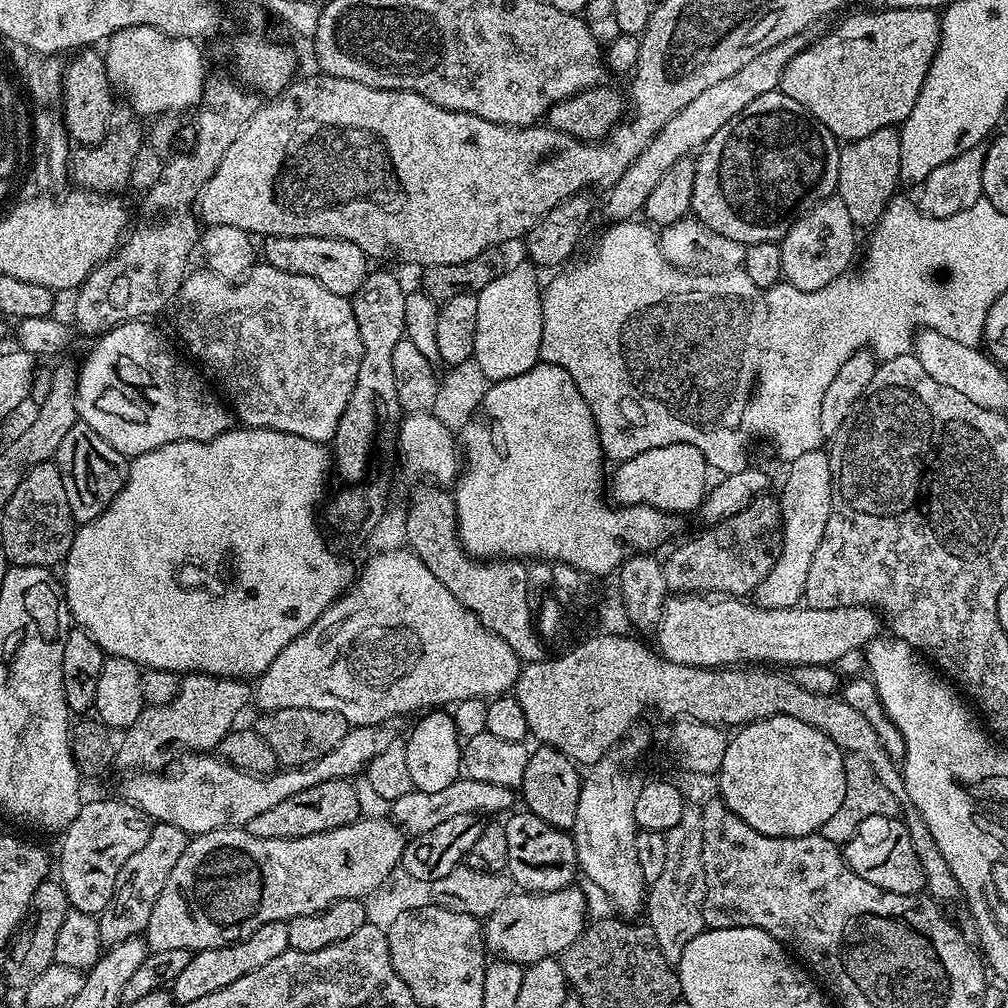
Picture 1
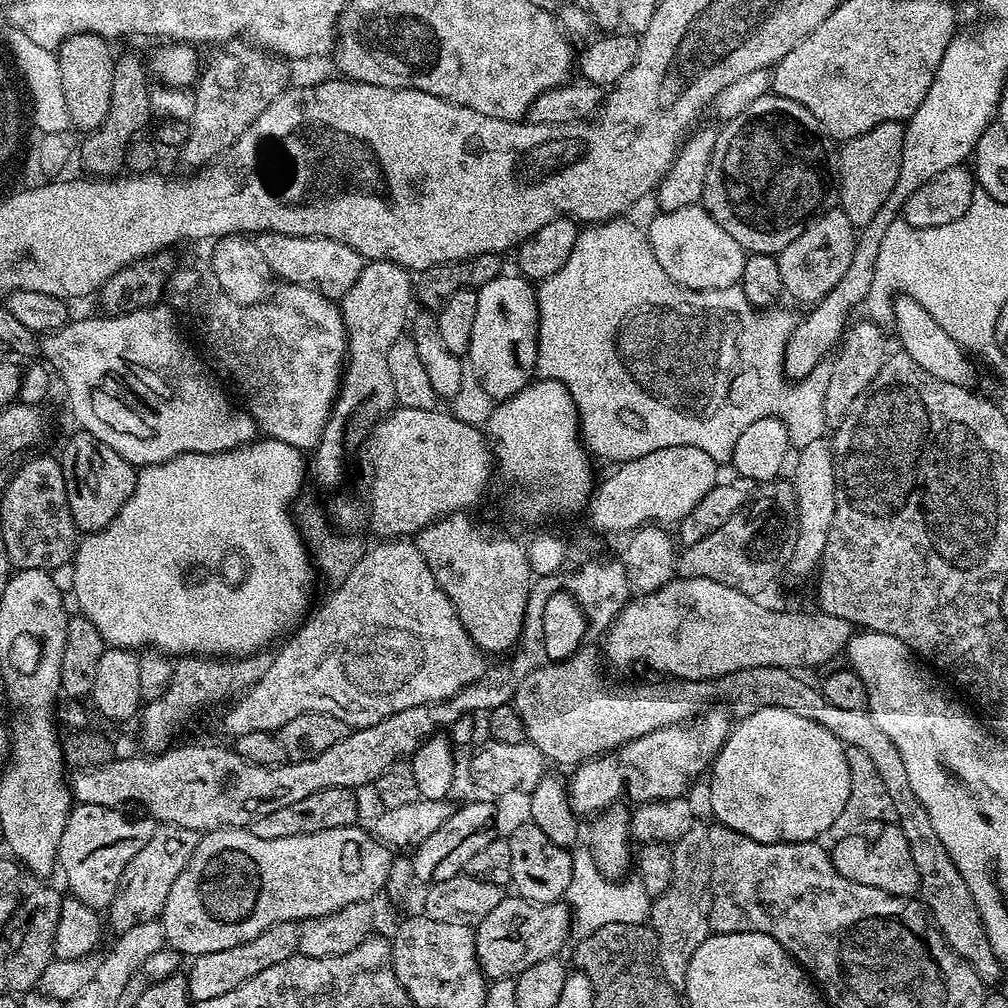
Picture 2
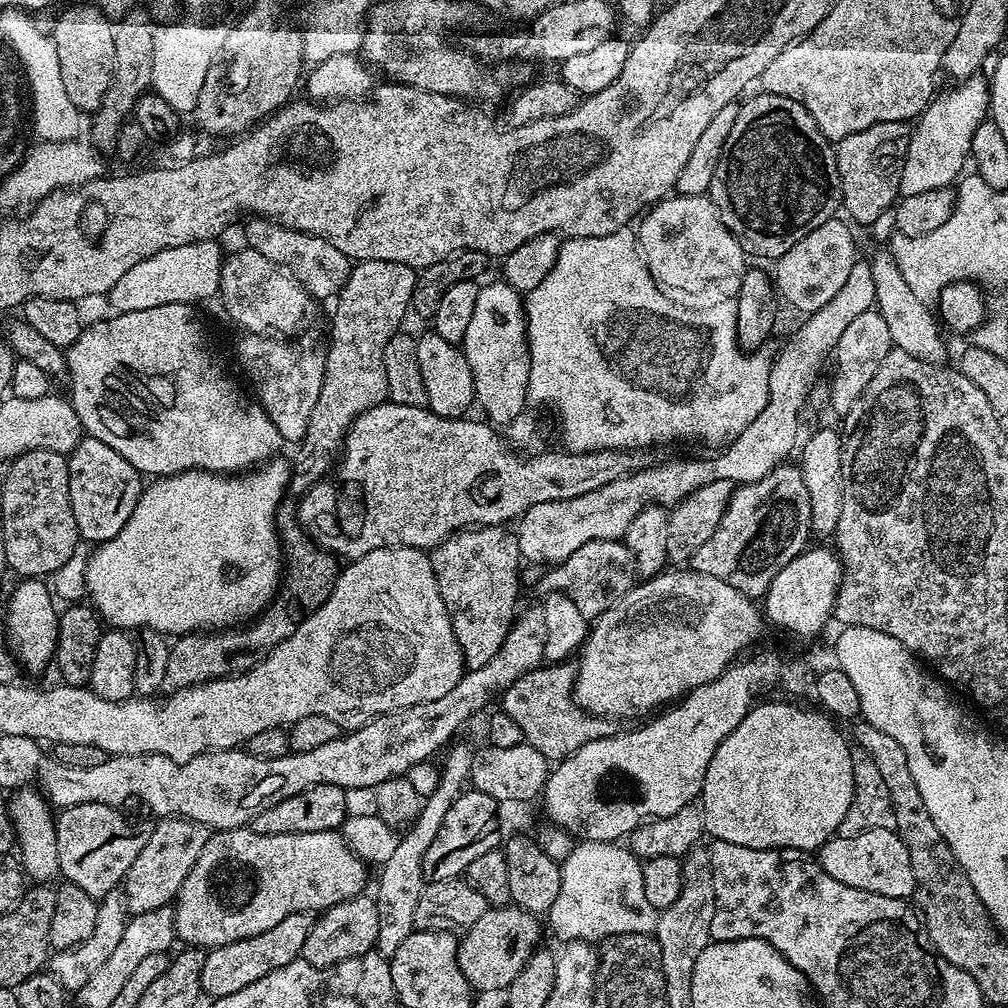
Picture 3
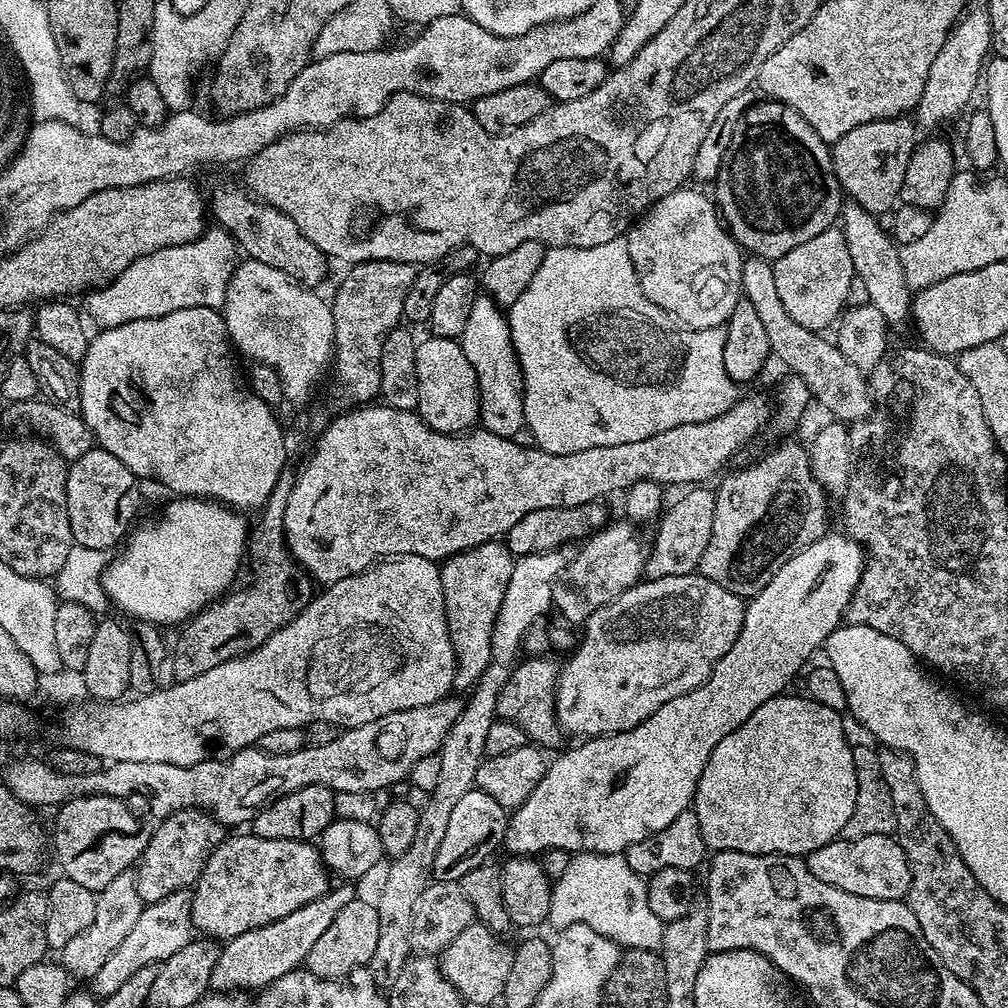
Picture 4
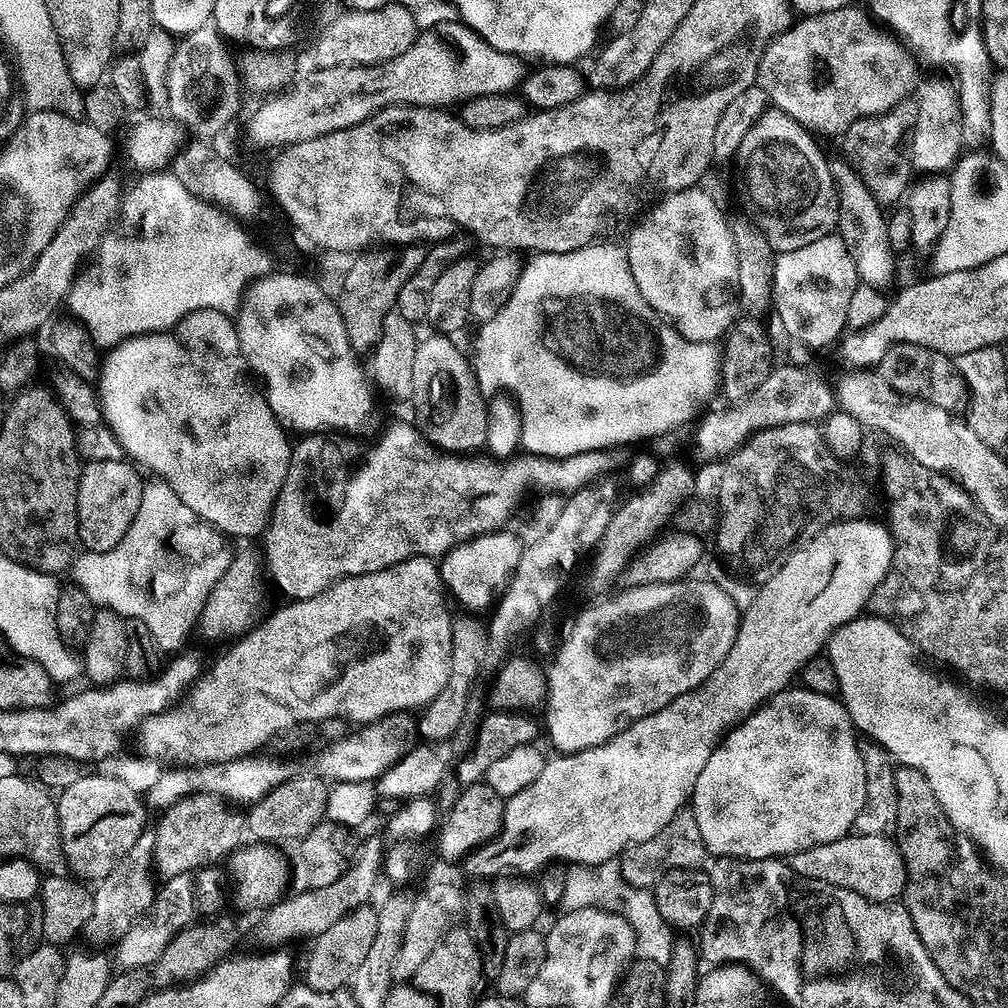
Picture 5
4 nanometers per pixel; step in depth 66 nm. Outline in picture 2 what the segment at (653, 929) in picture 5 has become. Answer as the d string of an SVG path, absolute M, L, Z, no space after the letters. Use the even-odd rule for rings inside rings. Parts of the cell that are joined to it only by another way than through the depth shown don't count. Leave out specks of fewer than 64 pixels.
M588 850L572 852L570 886L564 891L564 900L572 913L573 937L579 938L602 930L602 926L611 924L643 924L650 916L650 898L641 886L639 879L612 879L598 870L595 860Z

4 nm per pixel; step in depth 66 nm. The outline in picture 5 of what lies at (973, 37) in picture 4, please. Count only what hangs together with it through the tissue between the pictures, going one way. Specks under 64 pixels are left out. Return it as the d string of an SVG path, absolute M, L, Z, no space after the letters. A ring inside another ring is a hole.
M927 80L919 85L915 97L918 118L910 137L912 167L920 174L944 174L960 159L964 148L960 93L953 81L951 84L948 80Z

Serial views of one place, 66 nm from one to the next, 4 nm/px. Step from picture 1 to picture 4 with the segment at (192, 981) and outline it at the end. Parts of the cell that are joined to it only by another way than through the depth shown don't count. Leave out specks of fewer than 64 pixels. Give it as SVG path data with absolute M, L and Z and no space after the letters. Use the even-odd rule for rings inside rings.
M340 882L329 887L322 898L314 898L314 902L306 902L294 910L294 914L286 914L286 918L278 918L278 922L270 922L261 928L246 930L246 934L238 934L227 941L218 954L218 962L214 962L214 970L210 973L210 989L216 994L236 994L240 988L259 990L272 984L282 974L290 974L307 961L311 947L318 942L323 931L338 918L338 910L357 899L353 885Z

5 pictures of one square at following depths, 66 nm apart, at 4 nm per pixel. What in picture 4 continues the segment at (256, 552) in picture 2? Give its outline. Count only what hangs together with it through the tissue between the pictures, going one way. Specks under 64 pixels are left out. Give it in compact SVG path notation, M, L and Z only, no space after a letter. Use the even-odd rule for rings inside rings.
M194 496L172 498L153 520L146 521L140 529L137 527L127 537L123 547L115 553L117 556L113 555L109 559L102 577L104 593L115 607L117 604L132 620L145 620L157 626L183 625L207 608L211 601L220 599L237 583L236 575L240 568L242 572L250 535L249 522L240 516L243 515L237 509L215 500Z

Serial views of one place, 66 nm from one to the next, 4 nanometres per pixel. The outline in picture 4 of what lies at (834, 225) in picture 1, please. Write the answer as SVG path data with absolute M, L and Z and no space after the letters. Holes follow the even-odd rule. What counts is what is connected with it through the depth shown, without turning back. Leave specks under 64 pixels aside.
M833 226L814 234L810 242L794 246L790 254L782 254L772 265L774 286L778 286L778 298L786 306L786 314L806 326L806 330L823 333L839 321L849 303L851 282L855 277L854 262L850 262L850 246L846 246L843 227Z

